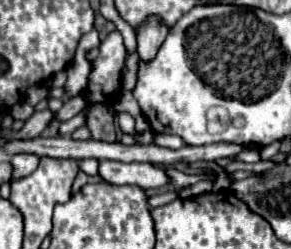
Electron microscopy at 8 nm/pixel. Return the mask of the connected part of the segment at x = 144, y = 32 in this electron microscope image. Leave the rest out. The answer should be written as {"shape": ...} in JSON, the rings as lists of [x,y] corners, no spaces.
{"shape":[[[149,16],[145,24],[137,26],[137,52],[141,60],[151,60],[159,46],[163,44],[165,36],[169,32],[169,26],[157,18],[157,16]]]}

